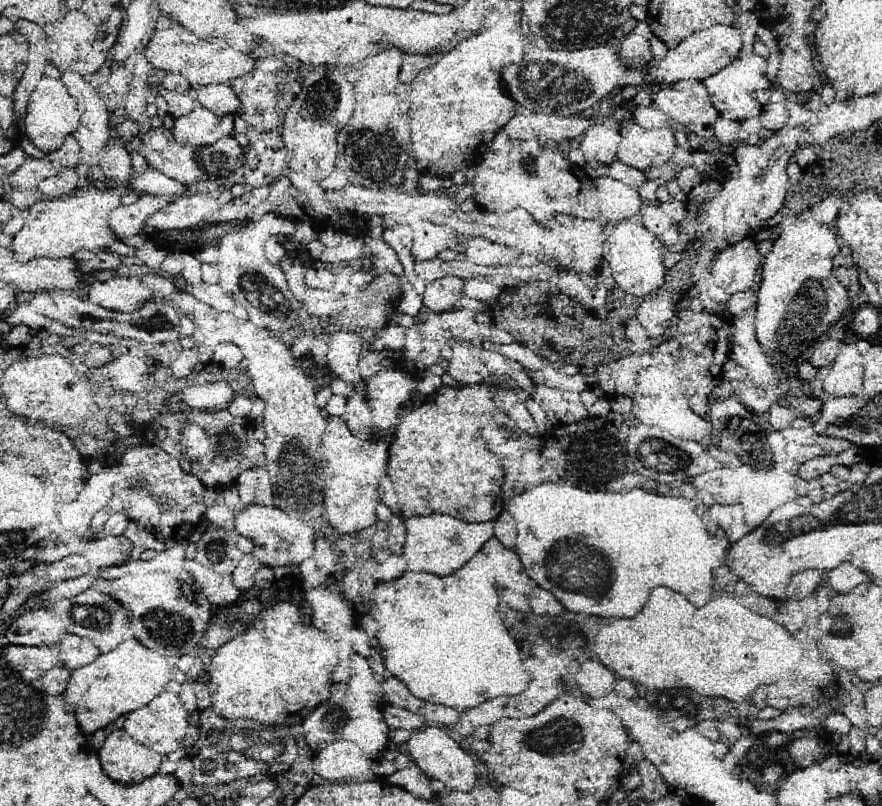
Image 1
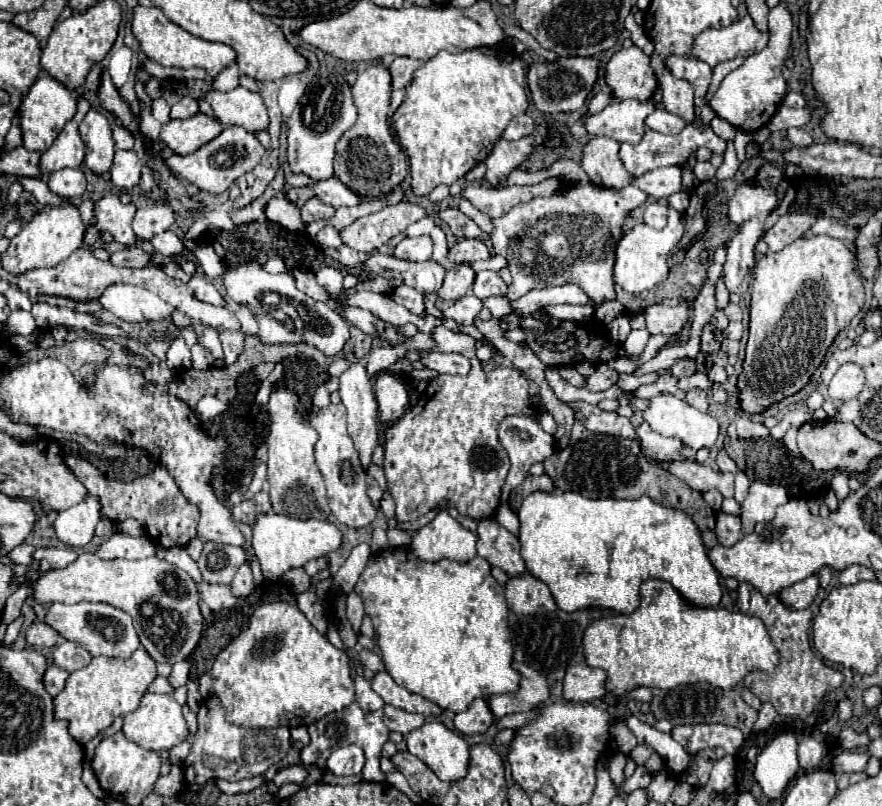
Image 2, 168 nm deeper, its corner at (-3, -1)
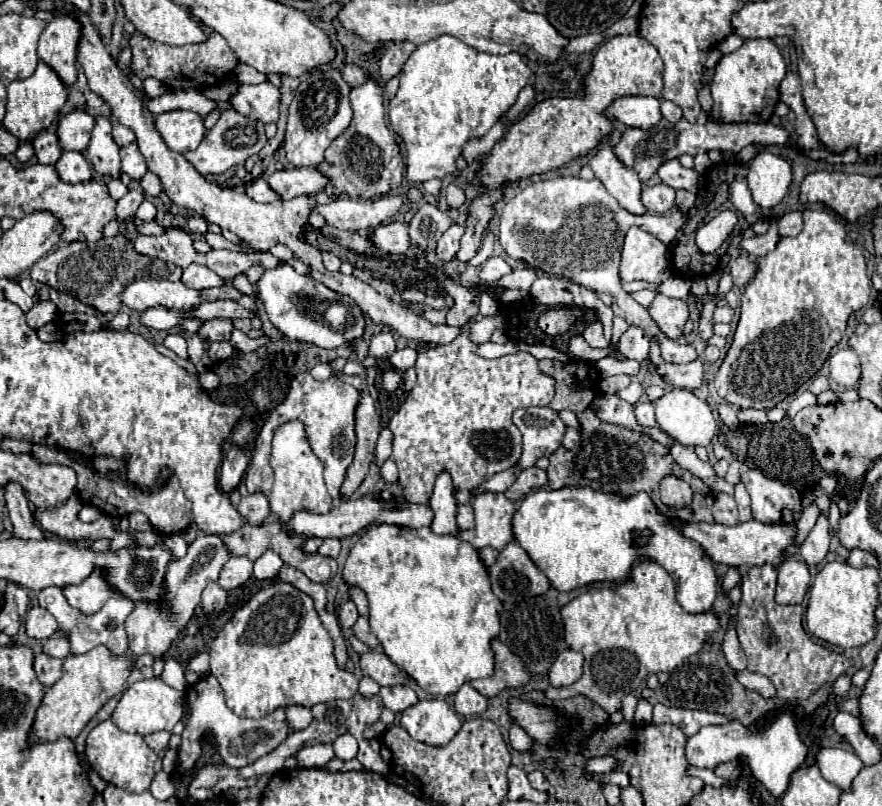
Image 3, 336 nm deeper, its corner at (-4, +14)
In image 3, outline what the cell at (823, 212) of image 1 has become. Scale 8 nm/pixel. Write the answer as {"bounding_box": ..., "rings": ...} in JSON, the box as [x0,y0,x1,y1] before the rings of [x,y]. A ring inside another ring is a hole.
{"bounding_box":[740,217,780,257],"rings":[[[774,217],[774,219],[770,221],[770,229],[768,229],[766,235],[762,235],[762,237],[752,237],[752,239],[750,239],[750,237],[742,239],[742,241],[740,241],[742,251],[748,251],[748,253],[752,253],[752,255],[756,255],[756,257],[764,257],[764,253],[770,253],[770,251],[776,247],[778,239],[780,239],[780,235],[778,235],[778,221],[780,221],[780,217]]]}

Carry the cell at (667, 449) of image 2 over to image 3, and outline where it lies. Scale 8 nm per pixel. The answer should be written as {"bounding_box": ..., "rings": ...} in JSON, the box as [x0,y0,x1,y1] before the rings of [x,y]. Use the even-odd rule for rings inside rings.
{"bounding_box":[636,401,656,425],"rings":[[[644,401],[644,403],[638,403],[636,409],[636,419],[642,423],[642,425],[656,425],[656,419],[654,419],[654,405],[650,401]]]}

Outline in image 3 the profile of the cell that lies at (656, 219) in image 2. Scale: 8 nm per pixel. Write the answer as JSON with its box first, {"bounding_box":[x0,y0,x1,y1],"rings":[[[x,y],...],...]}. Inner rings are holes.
{"bounding_box":[642,183,674,213],"rings":[[[658,183],[654,187],[644,187],[642,203],[650,213],[666,213],[674,207],[674,189]]]}

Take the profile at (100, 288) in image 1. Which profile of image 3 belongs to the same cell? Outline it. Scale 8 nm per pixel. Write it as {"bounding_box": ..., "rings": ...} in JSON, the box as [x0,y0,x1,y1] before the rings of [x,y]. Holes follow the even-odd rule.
{"bounding_box":[122,279,242,311],"rings":[[[134,279],[130,281],[124,291],[122,291],[122,303],[132,309],[132,311],[144,311],[150,307],[168,307],[168,309],[194,309],[198,303],[202,301],[216,301],[216,299],[240,299],[242,293],[230,285],[222,285],[222,287],[212,287],[212,289],[204,289],[204,291],[196,291],[196,289],[188,289],[182,281],[168,281],[168,279]]]}

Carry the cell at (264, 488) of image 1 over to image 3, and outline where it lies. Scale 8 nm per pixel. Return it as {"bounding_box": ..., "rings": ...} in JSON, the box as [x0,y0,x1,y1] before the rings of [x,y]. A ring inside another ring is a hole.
{"bounding_box":[236,491,270,525],"rings":[[[260,491],[242,497],[236,509],[238,509],[238,513],[242,515],[242,519],[244,519],[246,523],[252,523],[252,525],[260,525],[260,521],[264,521],[264,519],[270,515],[268,499],[266,499],[266,495],[260,493]]]}

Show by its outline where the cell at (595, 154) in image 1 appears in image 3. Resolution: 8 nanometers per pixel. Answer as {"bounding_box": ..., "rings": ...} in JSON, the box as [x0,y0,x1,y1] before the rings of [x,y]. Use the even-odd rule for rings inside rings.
{"bounding_box":[588,147,646,215],"rings":[[[602,147],[588,165],[592,167],[594,175],[604,183],[608,193],[612,193],[612,197],[620,203],[622,209],[636,215],[646,213],[640,201],[642,183],[638,179],[638,173],[618,159],[614,147]]]}

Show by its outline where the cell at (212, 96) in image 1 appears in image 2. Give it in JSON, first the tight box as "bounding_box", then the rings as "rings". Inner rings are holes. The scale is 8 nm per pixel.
{"bounding_box":[203,86,269,132],"rings":[[[237,86],[231,92],[211,90],[203,98],[213,106],[215,116],[221,124],[237,124],[243,126],[247,132],[267,130],[269,116],[259,94],[249,92],[243,86]]]}

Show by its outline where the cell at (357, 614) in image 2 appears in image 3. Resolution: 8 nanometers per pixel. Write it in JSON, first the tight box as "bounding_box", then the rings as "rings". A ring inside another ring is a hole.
{"bounding_box":[340,599,358,629],"rings":[[[348,599],[348,601],[342,603],[342,607],[340,607],[340,623],[342,623],[346,629],[350,629],[350,627],[356,623],[356,619],[358,619],[356,605],[352,603],[352,599]]]}

